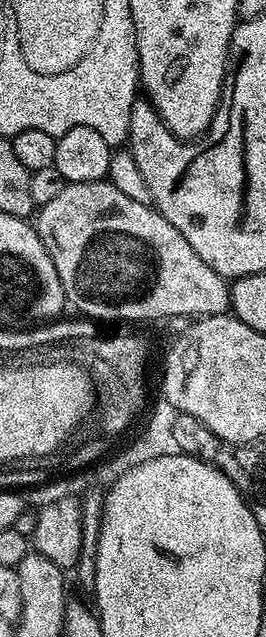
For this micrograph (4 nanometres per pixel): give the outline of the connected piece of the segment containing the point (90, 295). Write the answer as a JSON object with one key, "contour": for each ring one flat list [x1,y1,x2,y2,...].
{"contour":[[110,182,65,183,62,193,58,193,58,197,52,198,47,205,35,212,34,226,54,261,54,269,58,269,58,281,62,281,65,300,71,306,73,303,82,314,89,315,92,319,105,319,108,323,140,323,143,319,164,321,172,315,203,317,229,314,232,302,229,280,217,273,210,265,206,265,206,261,202,261,202,257,198,257,198,253,194,253,194,249,190,249,190,241,186,241,186,237,182,237,182,233,178,233,178,229,174,229,174,225,170,225,170,221,166,221,166,217,162,217,155,206,147,207,134,201,131,197,126,197,126,193,114,189,114,185]]}

